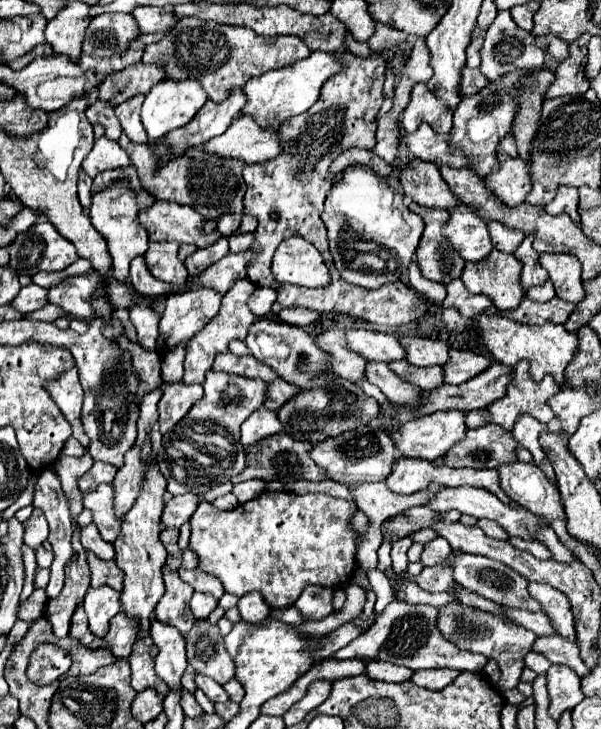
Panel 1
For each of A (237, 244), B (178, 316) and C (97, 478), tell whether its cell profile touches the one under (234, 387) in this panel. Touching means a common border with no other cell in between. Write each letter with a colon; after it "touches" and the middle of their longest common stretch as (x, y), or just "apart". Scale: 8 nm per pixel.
A: apart
B: apart
C: apart

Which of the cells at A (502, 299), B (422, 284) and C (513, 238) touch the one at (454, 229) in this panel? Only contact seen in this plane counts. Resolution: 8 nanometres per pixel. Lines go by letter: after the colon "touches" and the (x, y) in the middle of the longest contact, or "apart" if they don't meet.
A: touches (481, 259)
B: apart
C: touches (490, 235)

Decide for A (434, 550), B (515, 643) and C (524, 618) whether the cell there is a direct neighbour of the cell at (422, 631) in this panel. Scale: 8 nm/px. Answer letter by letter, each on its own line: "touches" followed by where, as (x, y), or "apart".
A: apart
B: touches (455, 643)
C: apart

